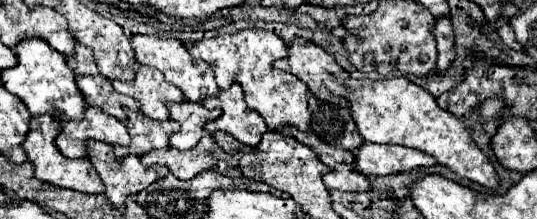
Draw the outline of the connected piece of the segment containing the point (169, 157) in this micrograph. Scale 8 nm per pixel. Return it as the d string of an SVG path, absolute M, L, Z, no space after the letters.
M204 136L200 138L200 142L192 148L192 150L176 150L176 148L166 148L166 150L152 150L148 154L142 156L144 164L164 164L168 166L168 170L180 178L180 180L190 180L196 174L200 174L202 170L214 168L218 160L230 160L232 166L238 166L238 160L232 158L230 154L226 154L212 136Z

